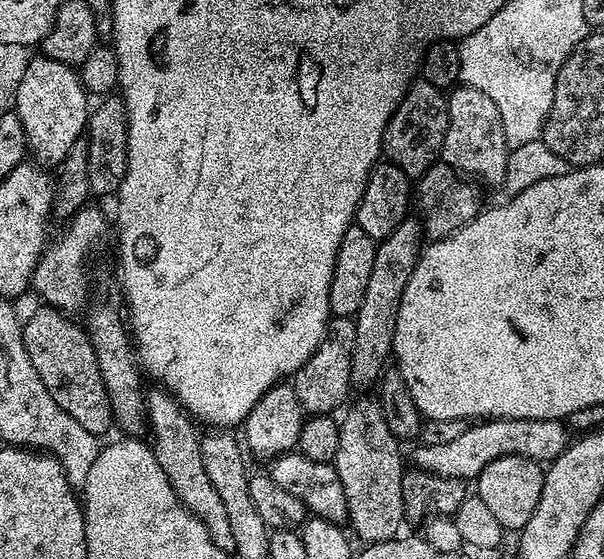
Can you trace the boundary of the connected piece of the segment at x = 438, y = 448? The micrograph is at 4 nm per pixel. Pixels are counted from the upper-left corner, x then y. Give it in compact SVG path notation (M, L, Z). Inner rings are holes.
M501 416L499 419L488 419L473 425L476 425L473 429L472 426L465 428L463 435L454 439L454 443L421 444L420 449L412 453L413 459L416 460L415 468L426 473L438 473L442 477L475 479L491 461L499 457L528 457L532 461L551 463L558 455L562 455L570 444L569 426L560 419L532 421L529 417ZM484 423L485 425L480 425Z

